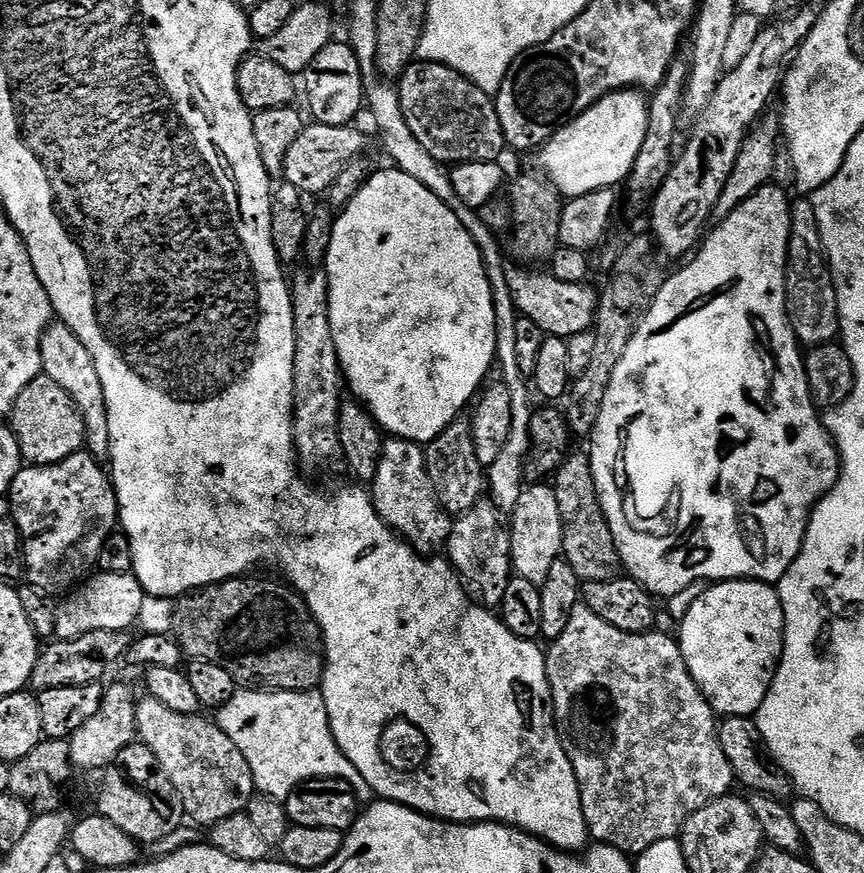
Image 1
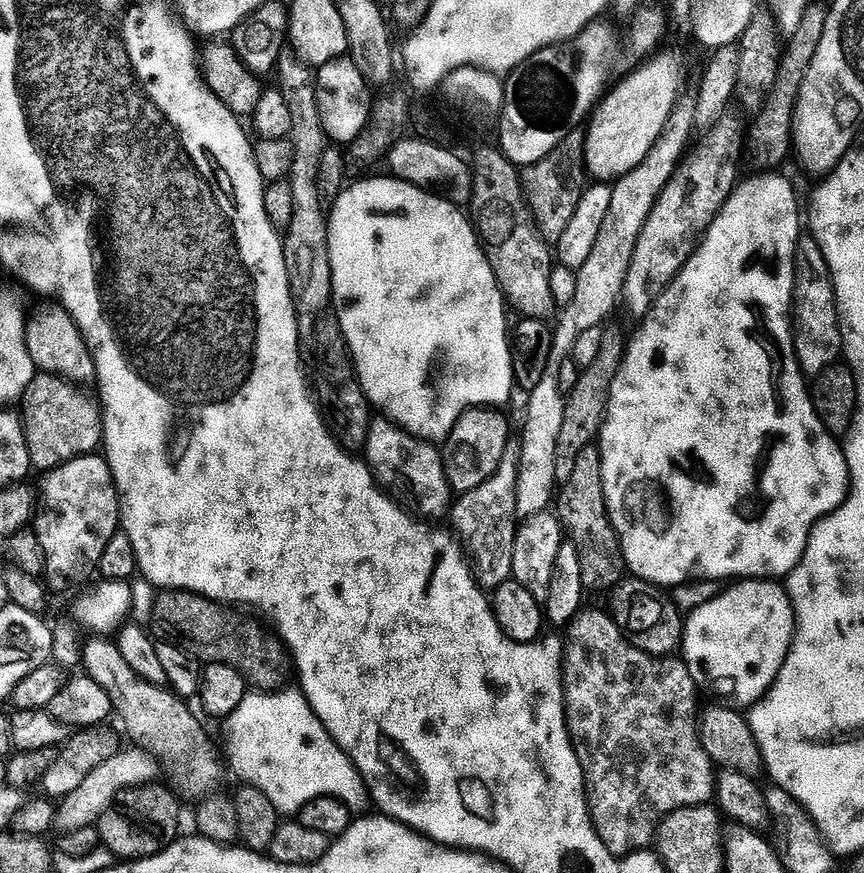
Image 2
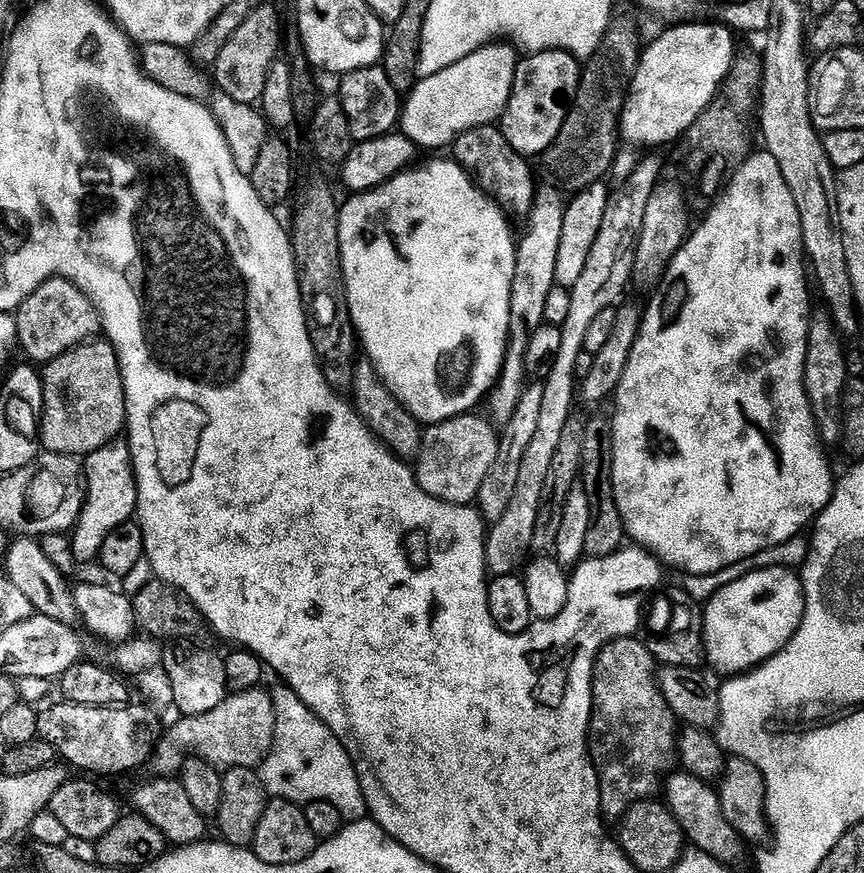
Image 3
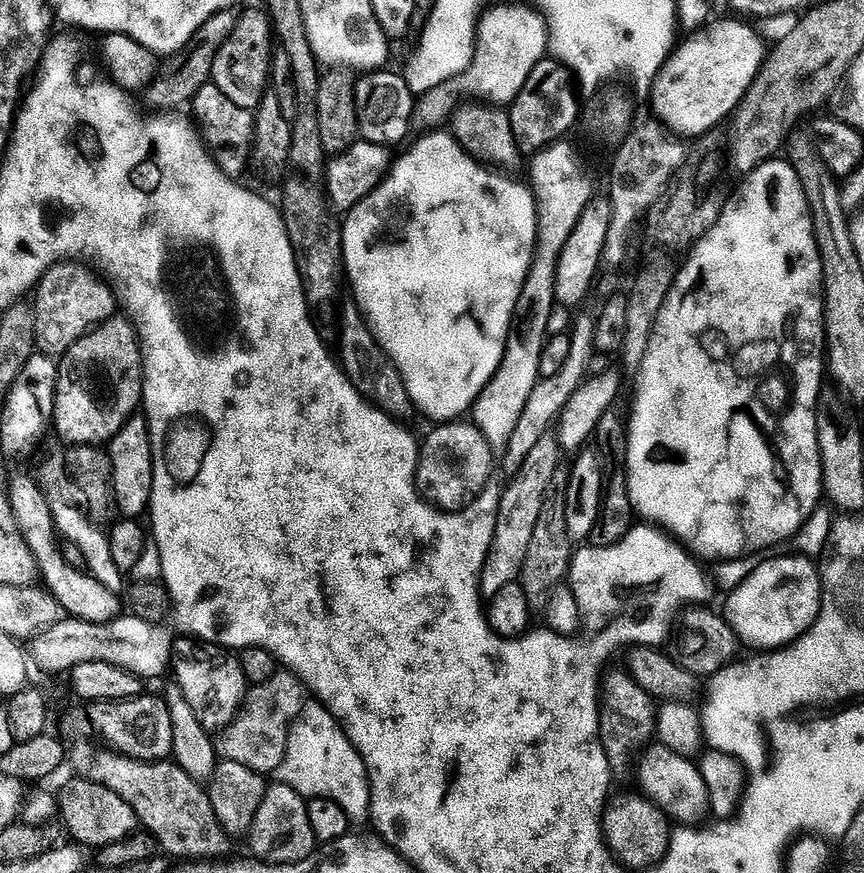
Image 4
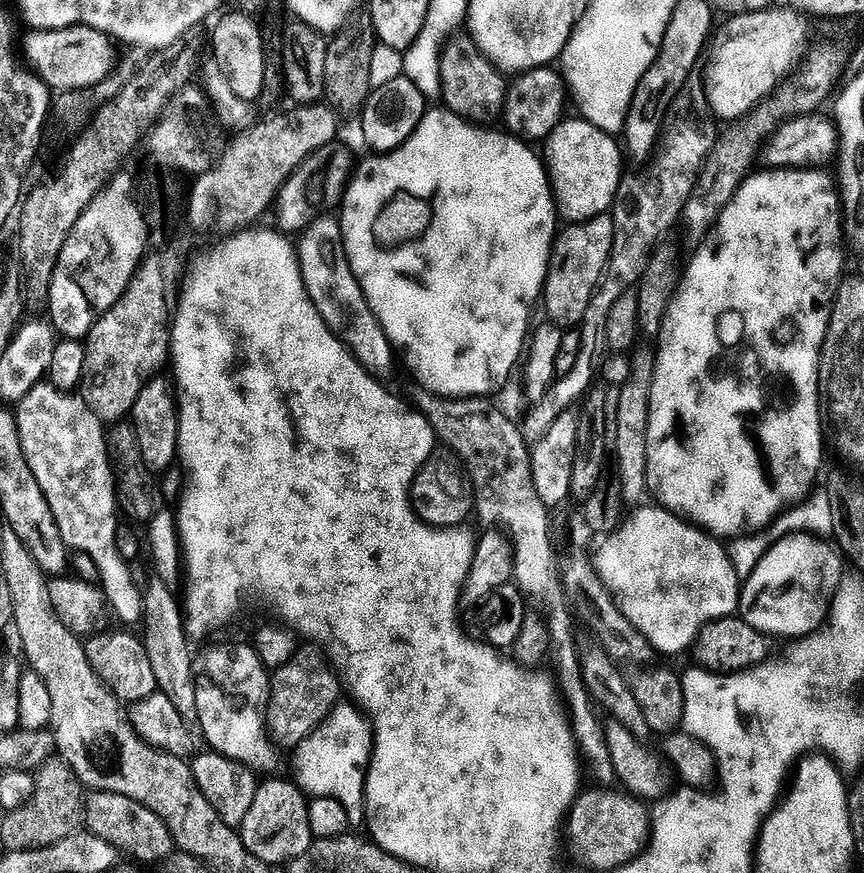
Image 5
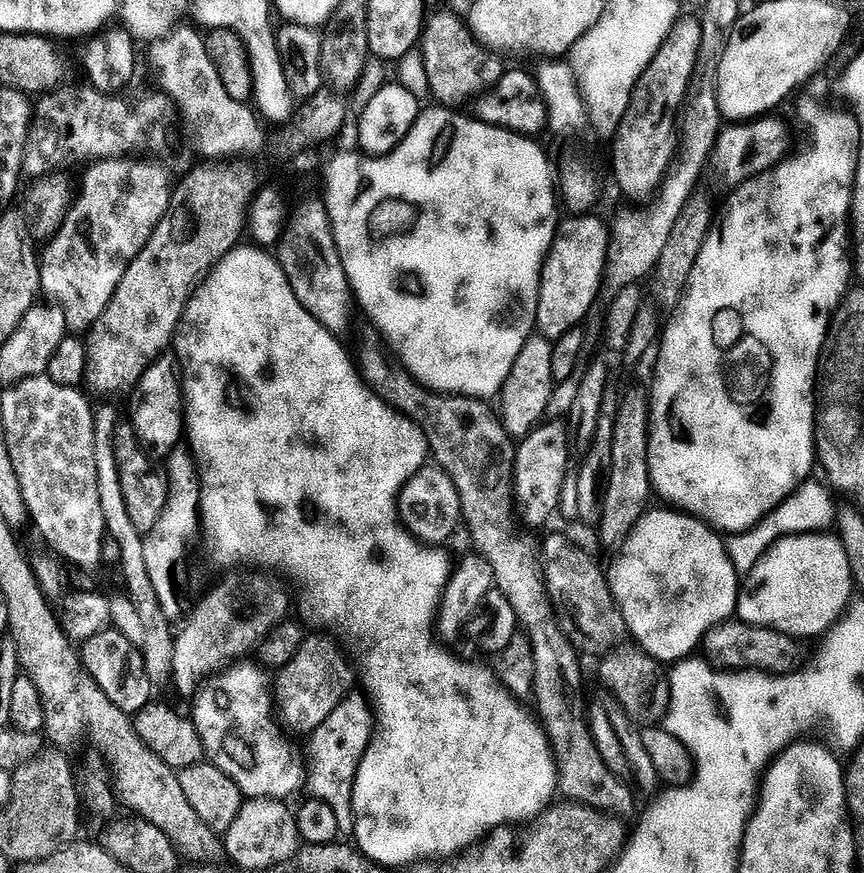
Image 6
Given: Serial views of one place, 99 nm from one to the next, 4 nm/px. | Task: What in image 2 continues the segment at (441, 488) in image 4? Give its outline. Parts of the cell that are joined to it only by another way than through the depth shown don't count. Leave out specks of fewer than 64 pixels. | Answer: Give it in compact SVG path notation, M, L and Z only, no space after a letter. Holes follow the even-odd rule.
M488 406L469 408L458 418L452 427L448 439L442 444L442 463L444 477L448 479L448 487L453 493L463 494L482 486L494 470L498 470L498 462L502 462L502 454L506 454L506 446L510 439L508 420L503 411L493 410Z

